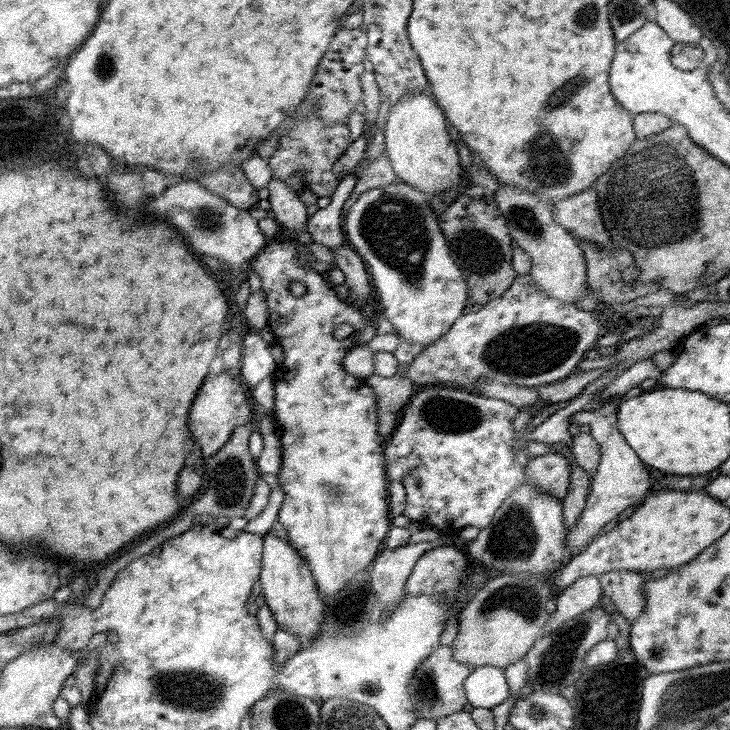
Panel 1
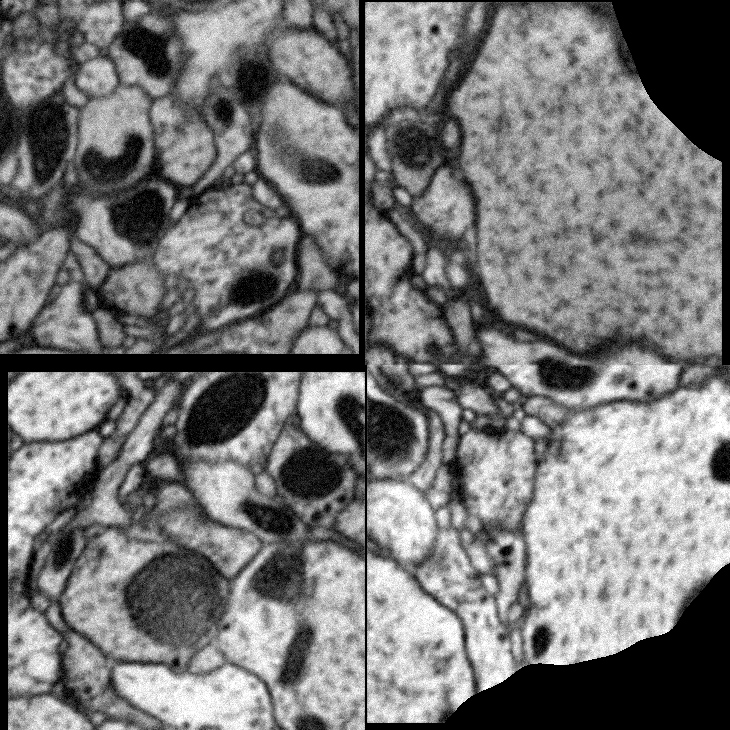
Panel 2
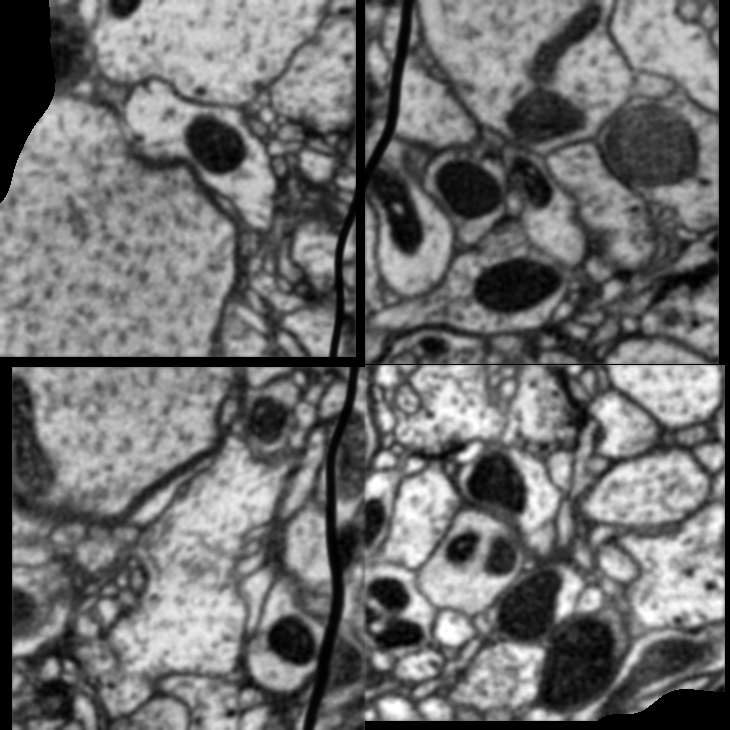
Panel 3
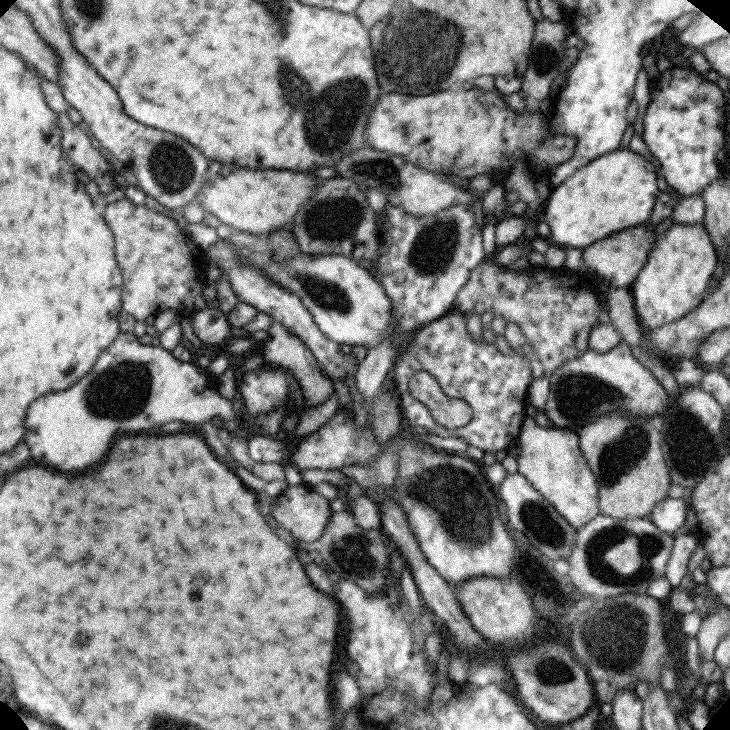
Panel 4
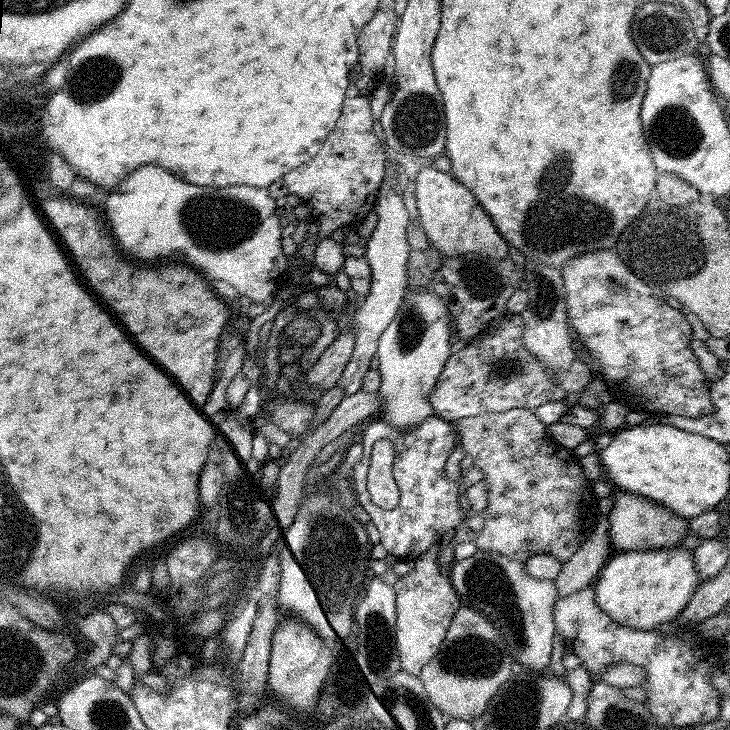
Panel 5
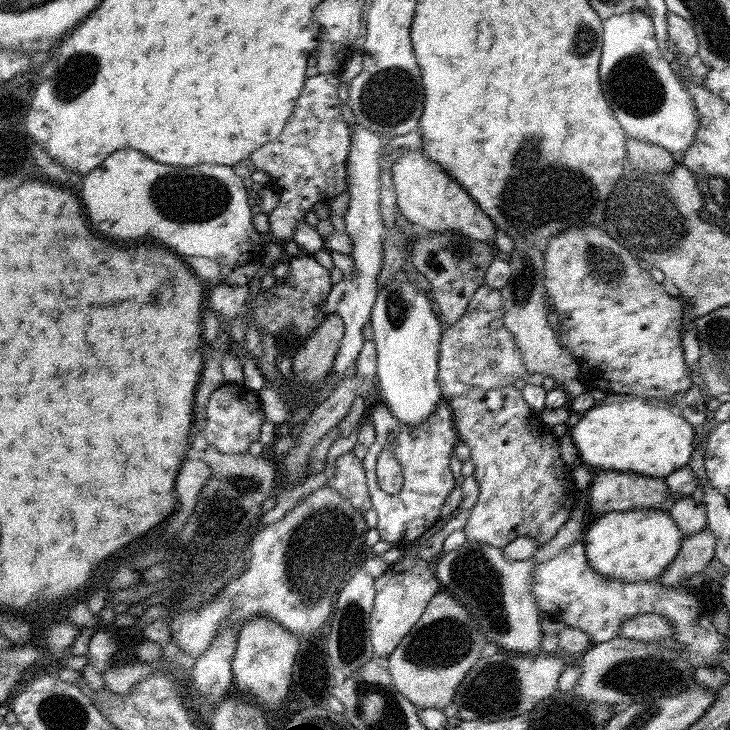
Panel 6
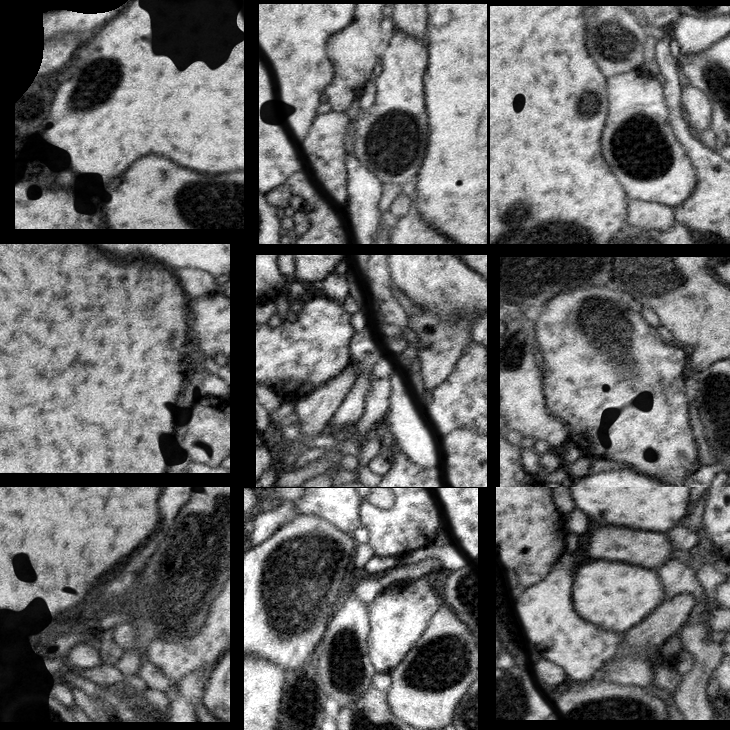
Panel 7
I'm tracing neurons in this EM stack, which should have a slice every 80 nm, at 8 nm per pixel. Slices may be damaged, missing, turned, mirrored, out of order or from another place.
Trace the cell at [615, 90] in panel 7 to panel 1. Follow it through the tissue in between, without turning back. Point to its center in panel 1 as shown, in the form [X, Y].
[643, 80]

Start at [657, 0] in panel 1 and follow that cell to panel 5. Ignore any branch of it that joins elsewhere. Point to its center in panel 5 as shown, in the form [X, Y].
[723, 75]

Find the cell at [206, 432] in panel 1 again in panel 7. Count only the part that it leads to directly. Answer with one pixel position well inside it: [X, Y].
[216, 430]

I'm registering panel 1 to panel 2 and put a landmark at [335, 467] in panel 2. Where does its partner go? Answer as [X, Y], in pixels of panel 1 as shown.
[451, 246]

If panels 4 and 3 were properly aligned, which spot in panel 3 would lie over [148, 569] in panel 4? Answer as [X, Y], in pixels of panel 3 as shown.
[103, 271]

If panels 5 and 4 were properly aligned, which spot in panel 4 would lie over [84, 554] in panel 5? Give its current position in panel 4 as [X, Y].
[304, 724]

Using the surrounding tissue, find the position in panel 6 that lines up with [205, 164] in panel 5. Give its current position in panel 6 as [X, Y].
[173, 142]

